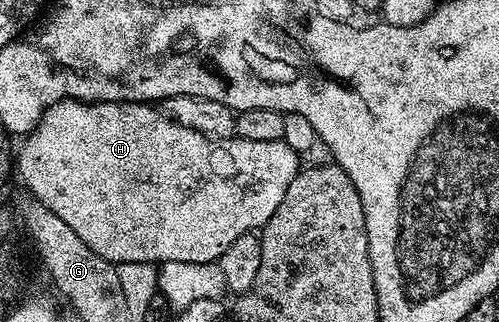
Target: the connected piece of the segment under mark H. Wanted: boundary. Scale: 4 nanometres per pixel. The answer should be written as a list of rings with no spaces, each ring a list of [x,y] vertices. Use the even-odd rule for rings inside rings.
[[[61,101],[44,111],[37,127],[25,134],[23,141],[26,142],[22,150],[16,153],[16,173],[34,192],[31,193],[33,200],[43,201],[52,212],[60,215],[60,219],[64,219],[64,223],[68,223],[68,227],[72,227],[72,231],[76,231],[76,235],[80,235],[80,239],[84,239],[84,243],[88,243],[88,247],[92,247],[92,251],[96,251],[96,255],[113,261],[115,266],[120,263],[161,263],[170,260],[200,264],[217,262],[236,239],[245,233],[261,230],[268,219],[272,219],[276,207],[280,207],[280,199],[284,199],[284,191],[288,191],[292,179],[296,179],[300,172],[300,155],[286,141],[253,141],[237,135],[212,139],[200,131],[184,127],[179,121],[170,120],[153,104],[144,101]]]

